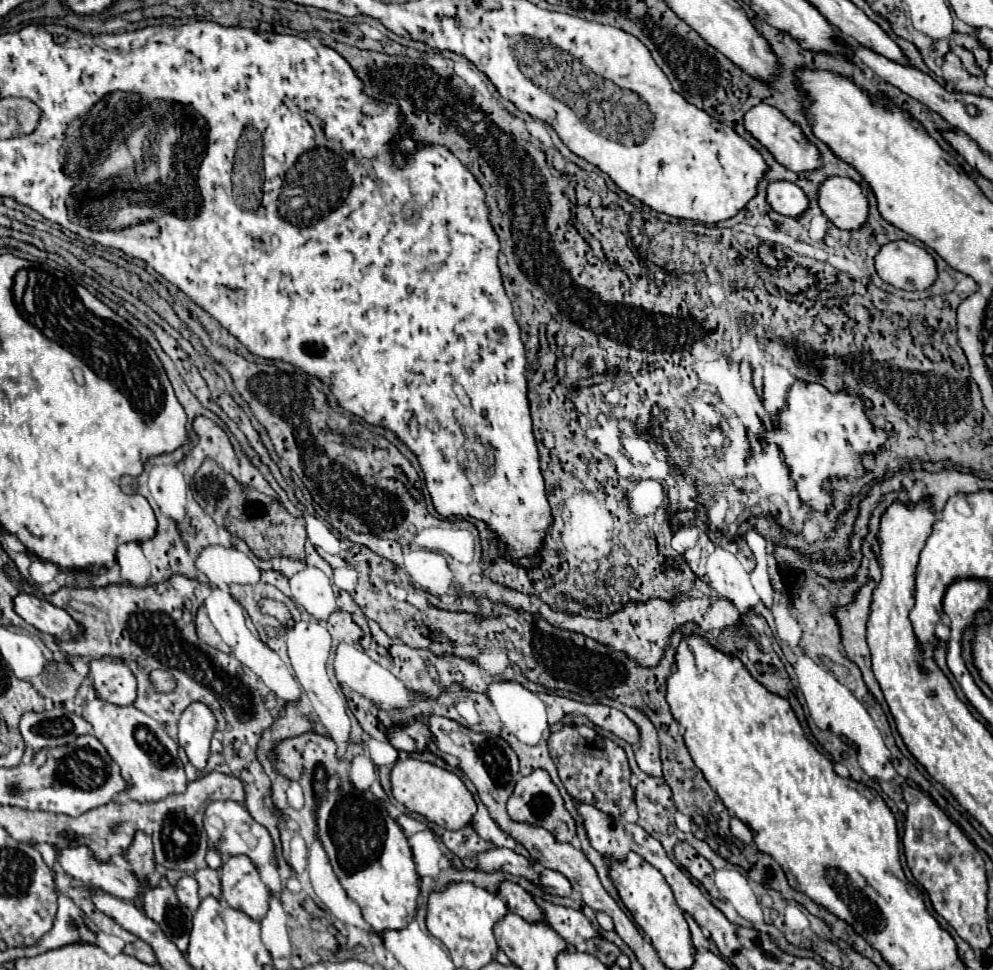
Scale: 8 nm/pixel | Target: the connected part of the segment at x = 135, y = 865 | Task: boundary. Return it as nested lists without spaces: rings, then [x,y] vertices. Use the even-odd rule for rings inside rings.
[[[136,832],[132,844],[124,850],[124,858],[126,858],[126,862],[132,866],[134,876],[136,876],[144,886],[148,886],[148,884],[150,884],[150,874],[152,874],[154,868],[156,868],[154,848],[152,848],[150,836],[144,834],[144,832]]]

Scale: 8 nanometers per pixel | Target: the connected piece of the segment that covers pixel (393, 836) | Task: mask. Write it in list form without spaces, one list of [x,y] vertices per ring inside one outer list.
[[[322,764],[316,766],[312,786],[314,786],[314,798],[318,802],[316,818],[318,818],[318,838],[324,844],[324,850],[330,858],[330,864],[350,894],[354,902],[362,908],[362,914],[366,922],[372,926],[372,930],[380,936],[382,930],[392,928],[400,930],[408,926],[414,920],[416,914],[416,902],[420,894],[420,876],[416,872],[416,864],[412,858],[412,850],[408,844],[406,834],[398,826],[398,822],[384,810],[384,806],[378,800],[368,800],[360,792],[344,792],[344,790],[328,790],[326,784],[326,770]]]

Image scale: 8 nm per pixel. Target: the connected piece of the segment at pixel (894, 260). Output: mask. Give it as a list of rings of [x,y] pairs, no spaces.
[[[898,240],[876,254],[878,276],[902,290],[928,290],[936,278],[934,258],[914,242]]]

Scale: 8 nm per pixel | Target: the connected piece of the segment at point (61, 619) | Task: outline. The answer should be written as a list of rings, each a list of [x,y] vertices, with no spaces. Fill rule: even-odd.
[[[20,592],[12,598],[12,602],[14,612],[42,634],[50,634],[58,640],[70,640],[82,632],[82,628],[70,618],[70,614],[66,614],[66,610],[50,604],[44,598]]]

